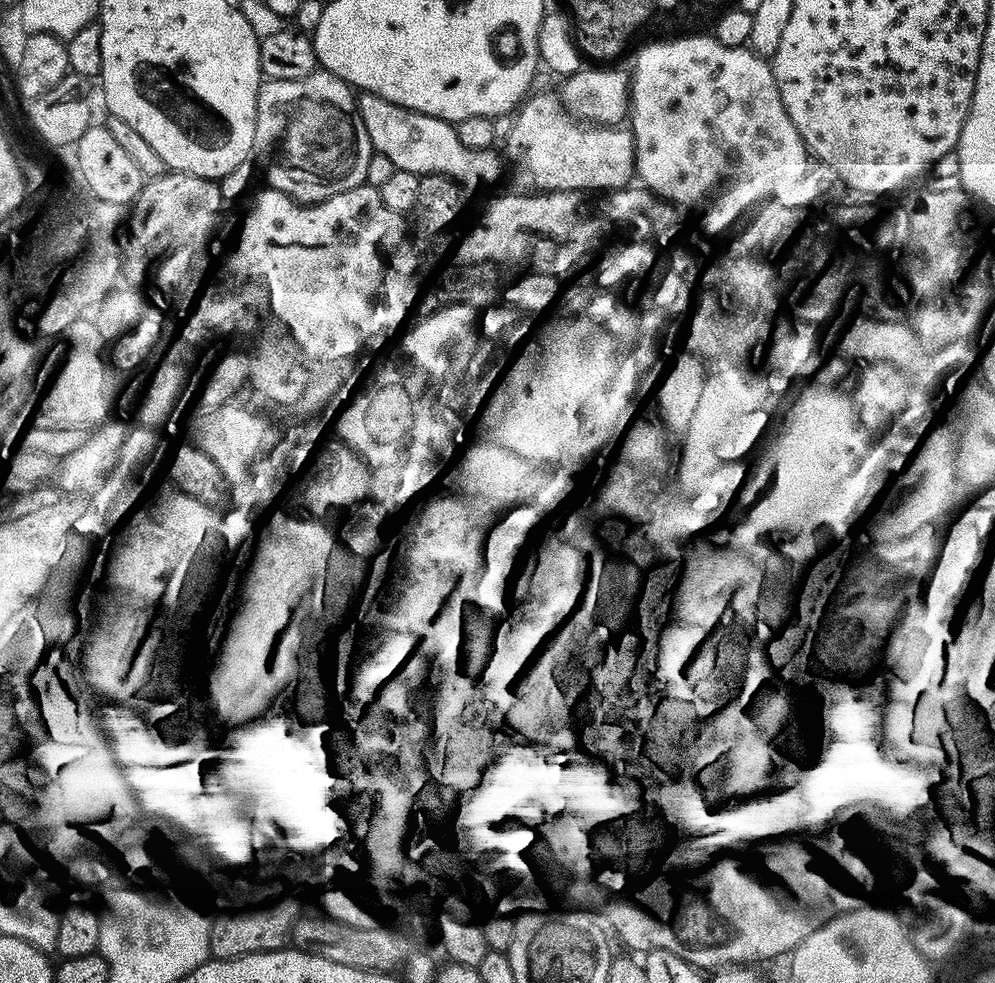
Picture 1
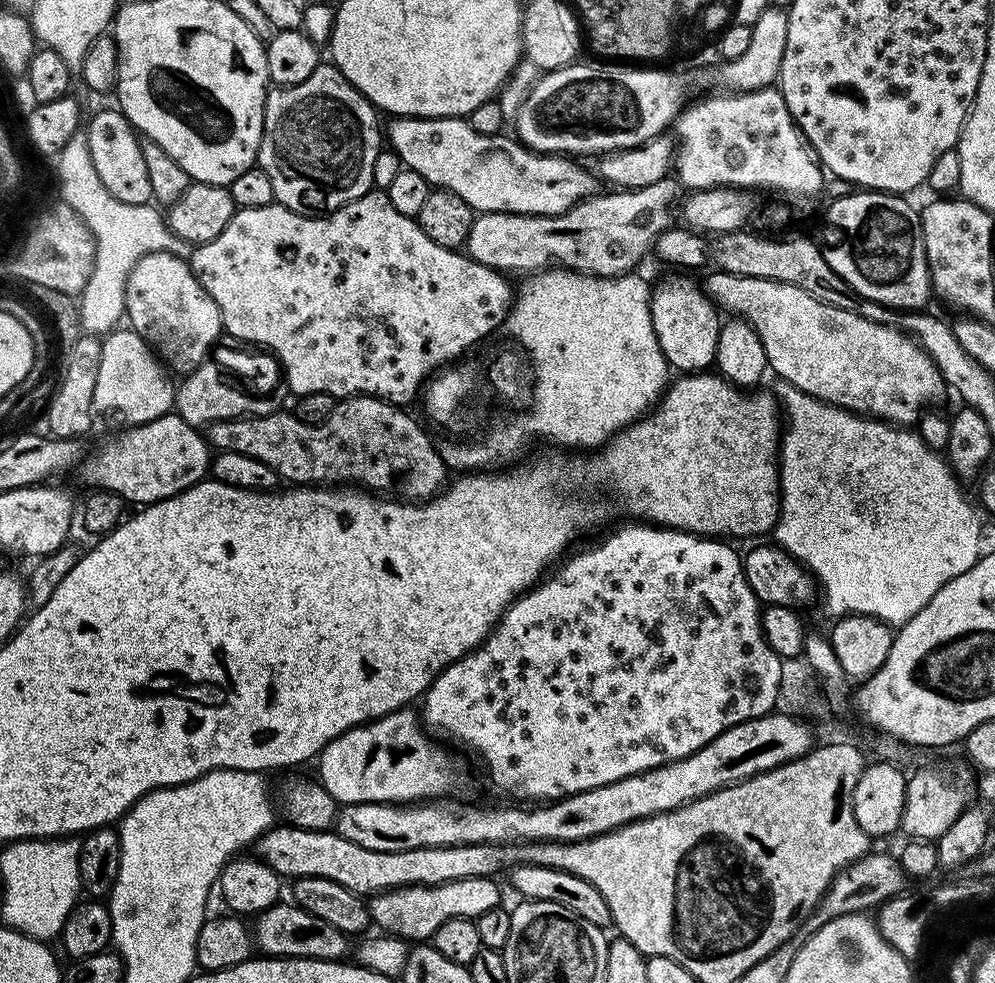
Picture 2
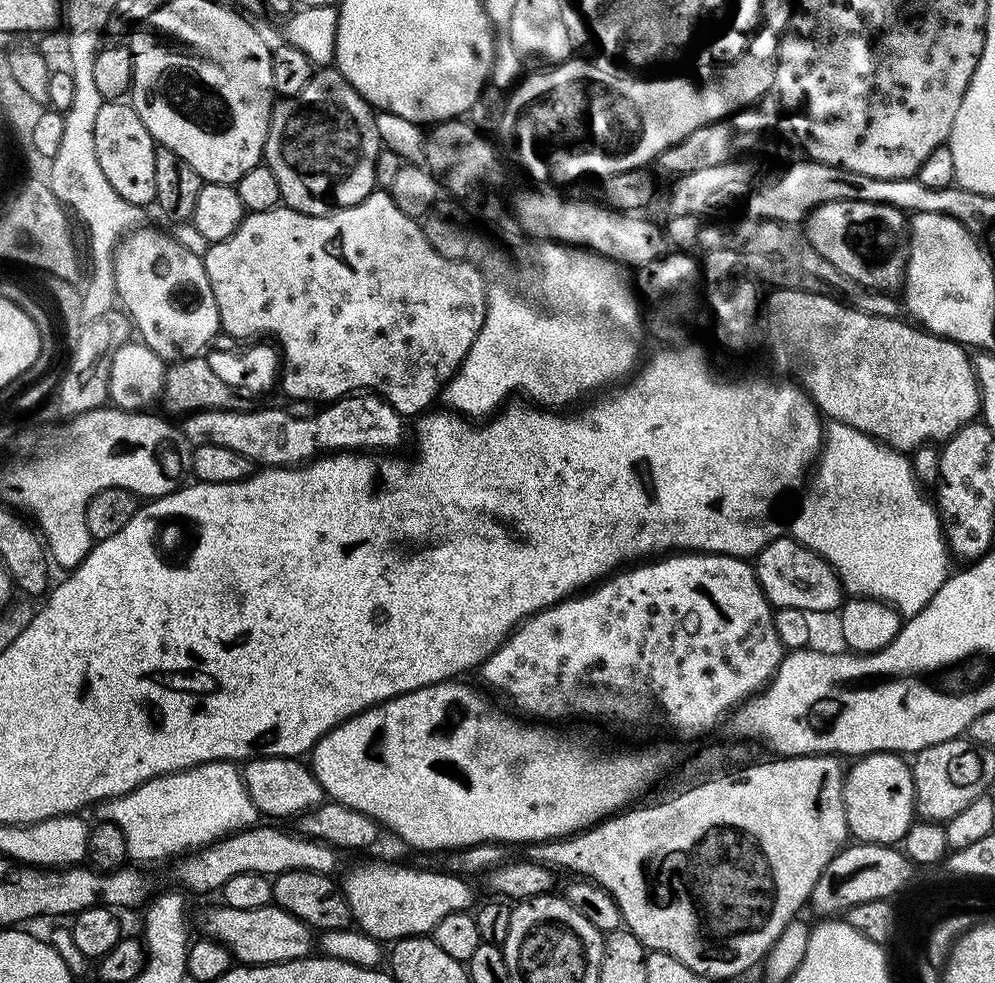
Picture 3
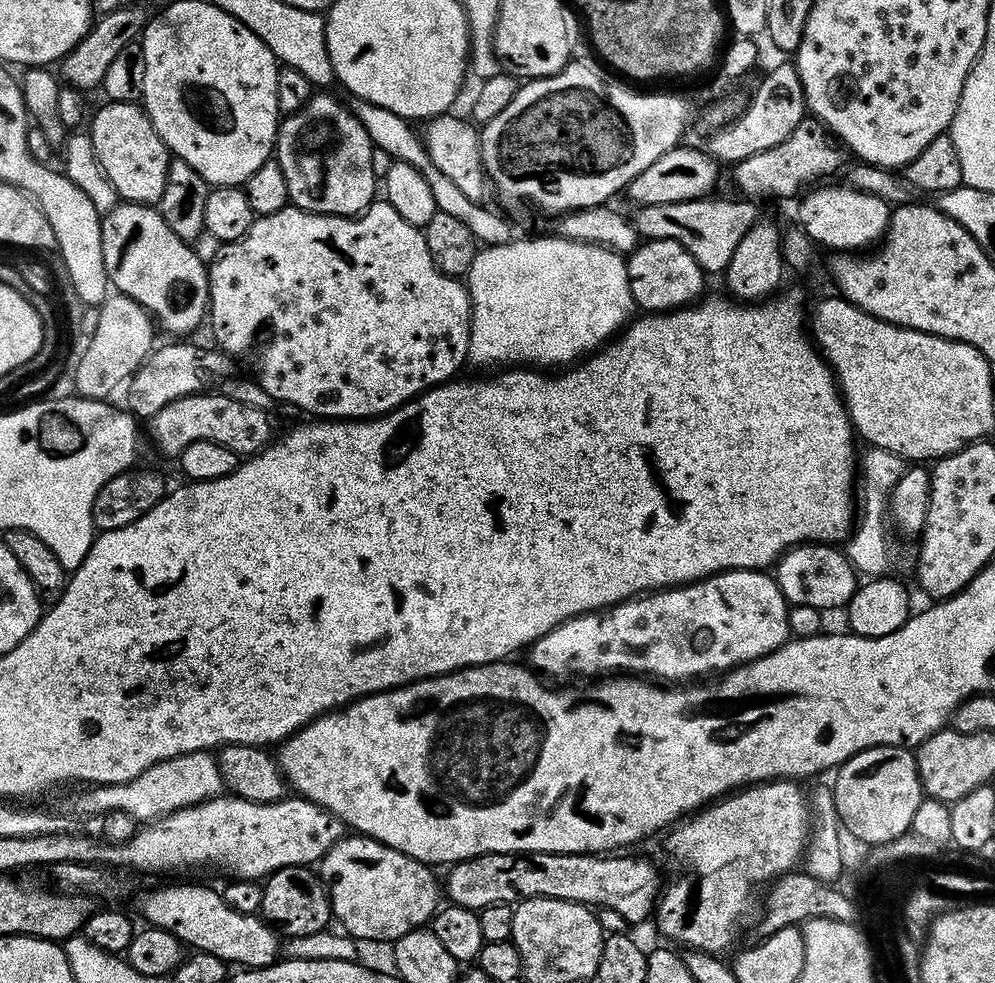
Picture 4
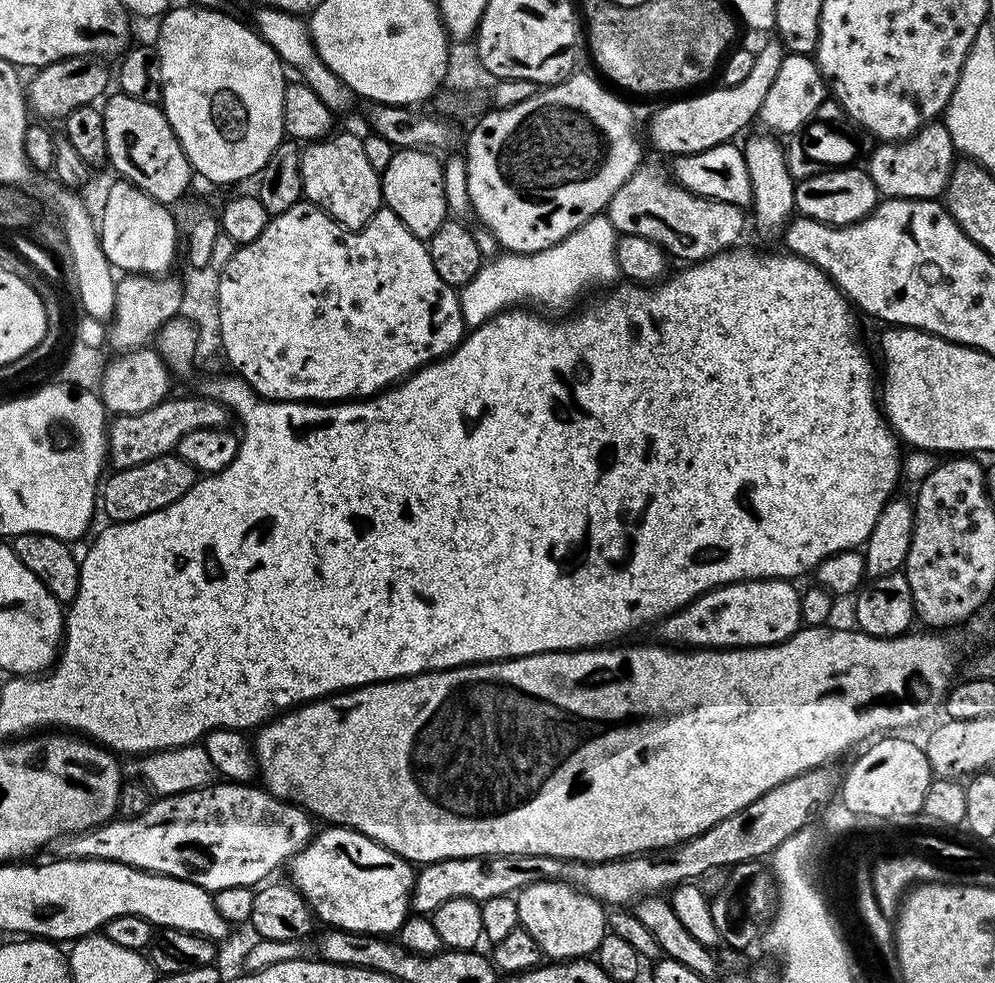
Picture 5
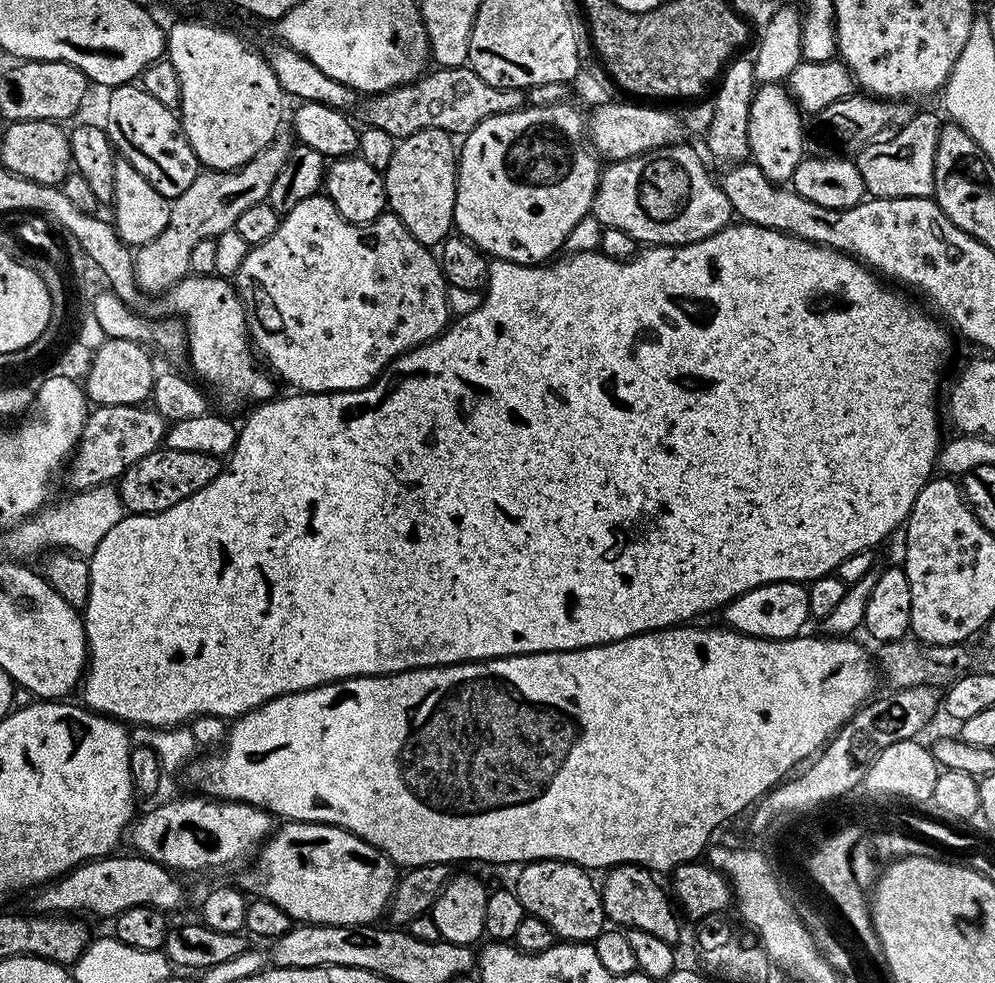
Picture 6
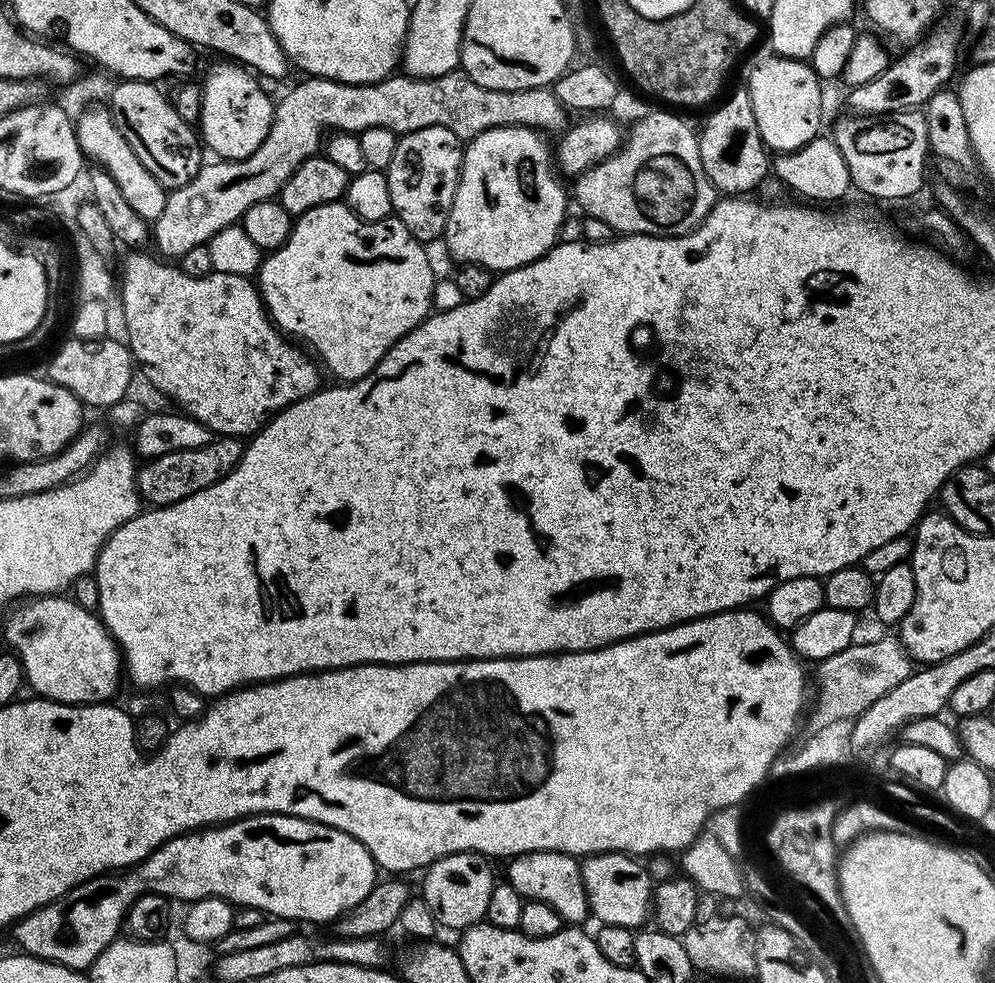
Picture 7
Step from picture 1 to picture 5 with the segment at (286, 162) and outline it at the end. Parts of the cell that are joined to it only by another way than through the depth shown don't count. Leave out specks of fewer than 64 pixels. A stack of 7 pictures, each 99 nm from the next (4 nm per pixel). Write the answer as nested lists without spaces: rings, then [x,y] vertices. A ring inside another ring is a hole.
[[[338,132],[303,145],[300,154],[303,199],[323,208],[345,228],[359,230],[382,207],[384,195],[380,189],[380,173],[366,159],[364,141],[359,135],[356,137],[352,132]]]

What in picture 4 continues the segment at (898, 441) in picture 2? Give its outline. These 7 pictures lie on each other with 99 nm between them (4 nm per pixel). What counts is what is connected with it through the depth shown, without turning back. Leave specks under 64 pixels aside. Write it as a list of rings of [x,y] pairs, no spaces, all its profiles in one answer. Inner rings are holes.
[[[869,447],[867,451],[868,453],[865,456],[863,453],[858,460],[858,519],[846,541],[846,551],[848,560],[857,573],[868,578],[880,578],[892,564],[892,548],[888,545],[890,524],[886,519],[888,496],[898,478],[902,478],[906,461],[901,456],[895,456],[881,448]]]

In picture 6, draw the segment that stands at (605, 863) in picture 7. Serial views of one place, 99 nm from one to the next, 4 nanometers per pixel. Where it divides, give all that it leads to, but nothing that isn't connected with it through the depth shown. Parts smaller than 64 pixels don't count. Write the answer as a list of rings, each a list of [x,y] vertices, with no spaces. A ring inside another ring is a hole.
[[[620,864],[617,868],[607,869],[605,876],[608,877],[605,878],[604,884],[602,880],[600,897],[605,917],[611,923],[612,920],[616,923],[613,925],[624,930],[629,928],[646,930],[646,934],[654,934],[654,938],[662,938],[670,945],[677,943],[676,939],[680,936],[681,917],[674,911],[673,901],[665,885],[663,888],[656,881],[659,879],[649,869],[641,868],[639,864]],[[672,908],[674,913],[672,913]]]

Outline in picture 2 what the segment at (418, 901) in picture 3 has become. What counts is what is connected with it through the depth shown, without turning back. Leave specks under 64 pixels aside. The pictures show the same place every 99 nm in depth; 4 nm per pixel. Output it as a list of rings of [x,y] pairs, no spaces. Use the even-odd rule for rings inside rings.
[[[491,876],[462,878],[445,884],[415,884],[409,888],[393,888],[371,897],[368,913],[377,929],[408,942],[427,941],[450,918],[475,920],[486,910],[501,907],[500,888]]]

